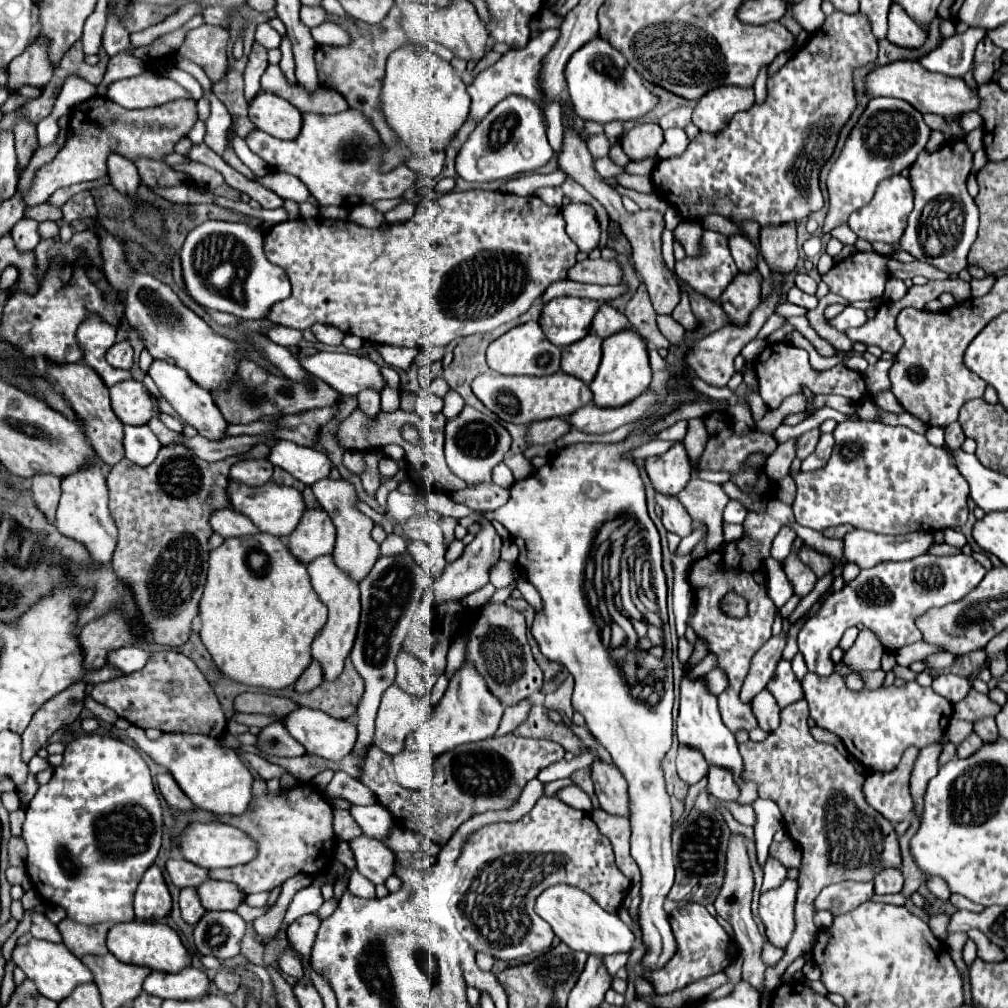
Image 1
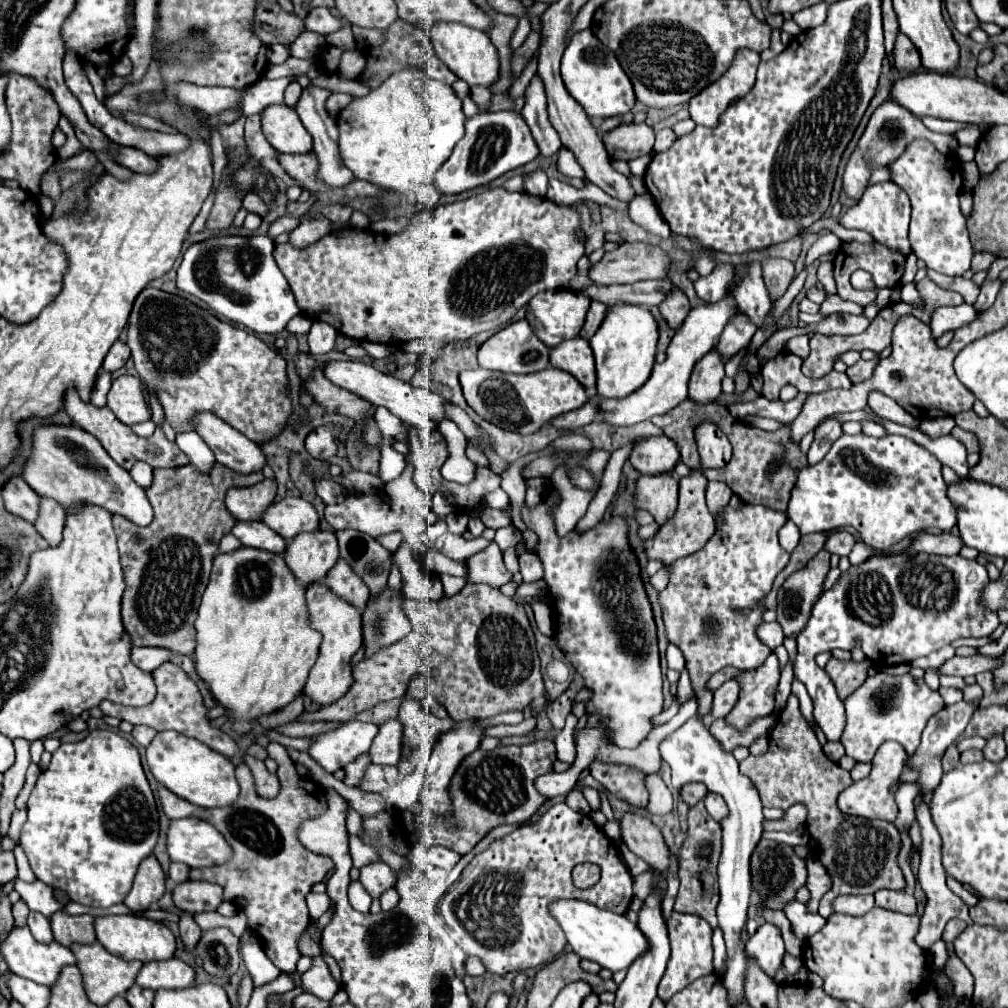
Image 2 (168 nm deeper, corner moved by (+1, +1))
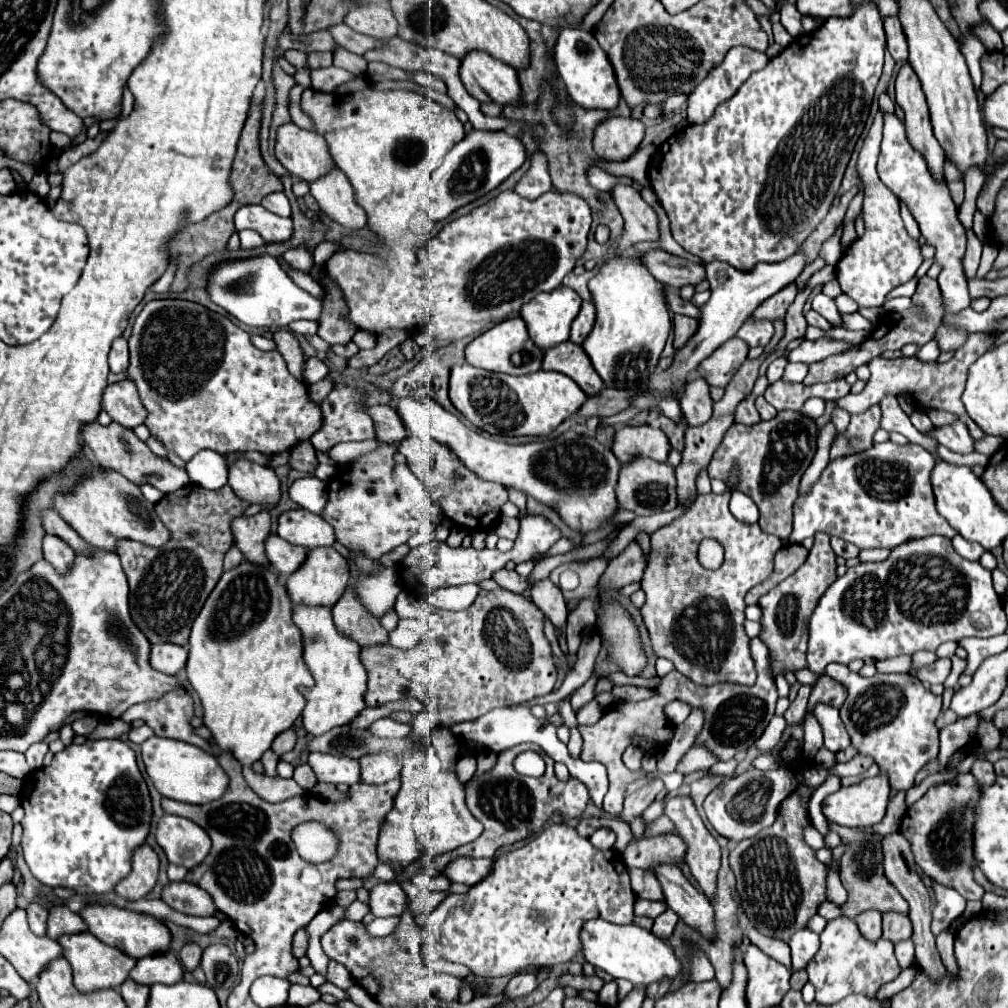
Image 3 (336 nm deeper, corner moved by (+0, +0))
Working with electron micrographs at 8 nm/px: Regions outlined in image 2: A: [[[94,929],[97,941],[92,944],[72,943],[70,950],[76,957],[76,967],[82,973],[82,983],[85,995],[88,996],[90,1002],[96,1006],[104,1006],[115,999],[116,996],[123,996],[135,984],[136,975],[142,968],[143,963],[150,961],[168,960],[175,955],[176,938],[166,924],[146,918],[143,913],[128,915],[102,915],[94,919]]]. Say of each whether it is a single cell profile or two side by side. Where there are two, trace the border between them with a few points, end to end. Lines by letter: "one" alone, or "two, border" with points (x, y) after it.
A: two, border (97, 941), (115, 955), (119, 955), (127, 960), (135, 959), (143, 962)

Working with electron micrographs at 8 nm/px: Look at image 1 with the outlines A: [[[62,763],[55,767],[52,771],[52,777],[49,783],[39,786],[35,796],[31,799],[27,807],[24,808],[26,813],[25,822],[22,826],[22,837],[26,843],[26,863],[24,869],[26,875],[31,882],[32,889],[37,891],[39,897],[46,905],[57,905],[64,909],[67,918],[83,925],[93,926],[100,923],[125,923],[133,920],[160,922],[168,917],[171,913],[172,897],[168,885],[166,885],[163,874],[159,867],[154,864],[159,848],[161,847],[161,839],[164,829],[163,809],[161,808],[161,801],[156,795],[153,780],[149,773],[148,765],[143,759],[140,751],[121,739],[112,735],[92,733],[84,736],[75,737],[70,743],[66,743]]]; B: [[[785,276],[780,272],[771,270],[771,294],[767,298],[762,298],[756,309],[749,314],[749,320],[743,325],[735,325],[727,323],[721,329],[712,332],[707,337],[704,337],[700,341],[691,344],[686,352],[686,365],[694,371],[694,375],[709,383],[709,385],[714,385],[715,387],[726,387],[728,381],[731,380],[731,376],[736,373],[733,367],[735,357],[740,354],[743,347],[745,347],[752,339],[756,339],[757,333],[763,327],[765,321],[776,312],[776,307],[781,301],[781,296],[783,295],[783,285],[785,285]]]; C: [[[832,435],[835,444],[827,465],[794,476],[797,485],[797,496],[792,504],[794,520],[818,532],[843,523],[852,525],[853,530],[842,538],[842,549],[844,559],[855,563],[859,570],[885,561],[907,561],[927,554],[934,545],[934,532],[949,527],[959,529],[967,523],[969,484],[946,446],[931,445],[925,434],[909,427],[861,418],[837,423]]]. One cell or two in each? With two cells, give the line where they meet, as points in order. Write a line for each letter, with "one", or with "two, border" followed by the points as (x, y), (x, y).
A: two, border (154, 864), (140, 877), (136, 890), (133, 893), (133, 912), (136, 919)
B: one
C: two, border (854, 528), (890, 535), (918, 530), (933, 533)

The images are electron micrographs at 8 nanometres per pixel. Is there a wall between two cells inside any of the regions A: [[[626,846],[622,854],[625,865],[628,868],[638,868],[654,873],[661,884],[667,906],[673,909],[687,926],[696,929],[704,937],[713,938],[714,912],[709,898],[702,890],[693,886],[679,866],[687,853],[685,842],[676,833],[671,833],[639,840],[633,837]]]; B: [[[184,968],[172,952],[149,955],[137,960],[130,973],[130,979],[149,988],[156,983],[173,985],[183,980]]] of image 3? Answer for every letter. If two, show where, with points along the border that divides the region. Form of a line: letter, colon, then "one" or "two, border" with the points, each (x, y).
A: two, border (678, 865), (669, 861), (660, 861), (653, 868), (652, 872)
B: one

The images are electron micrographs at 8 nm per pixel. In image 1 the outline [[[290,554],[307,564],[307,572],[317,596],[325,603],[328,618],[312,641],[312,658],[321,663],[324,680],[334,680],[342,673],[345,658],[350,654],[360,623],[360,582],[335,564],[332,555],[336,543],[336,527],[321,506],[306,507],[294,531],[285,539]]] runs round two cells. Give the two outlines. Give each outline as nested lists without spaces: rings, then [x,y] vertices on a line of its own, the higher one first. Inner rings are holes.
[[[321,506],[306,507],[294,531],[285,539],[290,554],[302,563],[332,554],[336,543],[336,527]]]
[[[332,554],[316,557],[307,564],[307,572],[317,596],[325,603],[328,618],[325,626],[312,641],[312,658],[321,663],[324,680],[334,680],[342,673],[345,658],[350,654],[360,623],[360,582],[357,582],[335,564]]]

